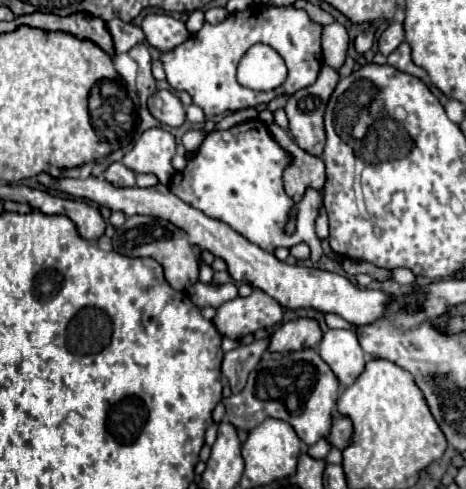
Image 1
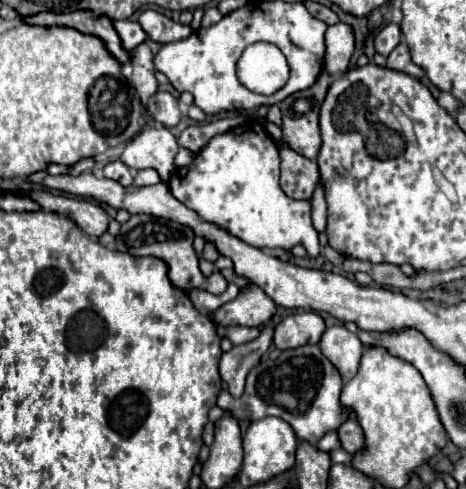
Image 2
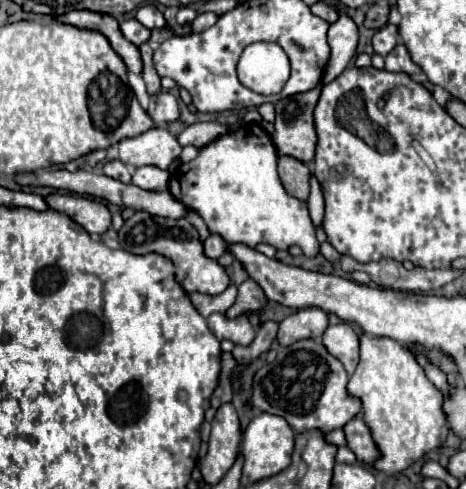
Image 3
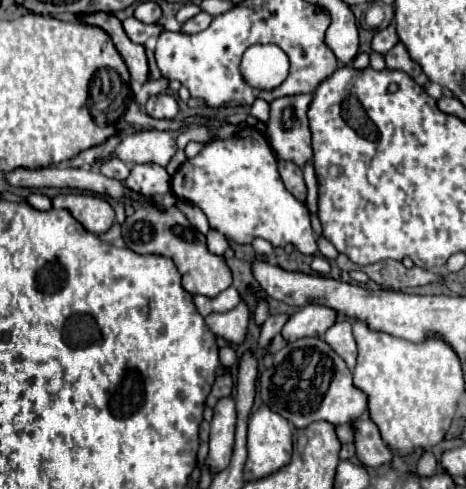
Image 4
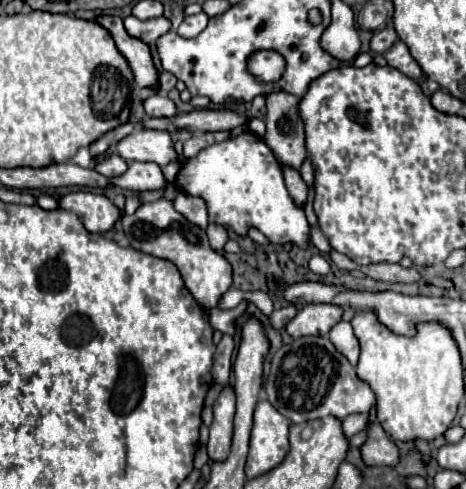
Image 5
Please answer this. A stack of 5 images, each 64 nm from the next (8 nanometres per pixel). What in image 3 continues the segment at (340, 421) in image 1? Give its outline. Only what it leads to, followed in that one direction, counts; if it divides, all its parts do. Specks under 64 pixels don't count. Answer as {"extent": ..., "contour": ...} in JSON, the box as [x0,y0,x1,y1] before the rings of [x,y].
{"extent":[344,414,382,464],"contour":[[[362,414],[354,416],[346,426],[344,426],[346,438],[348,438],[348,446],[352,448],[352,452],[356,454],[356,458],[362,464],[374,464],[382,454],[376,448],[376,442],[372,440],[372,432],[370,428],[364,424]]]}

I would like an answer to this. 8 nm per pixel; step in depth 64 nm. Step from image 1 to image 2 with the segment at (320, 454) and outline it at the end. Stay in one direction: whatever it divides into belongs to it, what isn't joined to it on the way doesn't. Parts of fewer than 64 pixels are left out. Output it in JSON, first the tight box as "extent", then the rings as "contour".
{"extent":[318,432,340,452],"contour":[[[328,432],[328,436],[324,436],[324,438],[318,442],[318,448],[324,450],[324,452],[336,450],[336,448],[340,448],[340,438],[336,436],[336,432]]]}

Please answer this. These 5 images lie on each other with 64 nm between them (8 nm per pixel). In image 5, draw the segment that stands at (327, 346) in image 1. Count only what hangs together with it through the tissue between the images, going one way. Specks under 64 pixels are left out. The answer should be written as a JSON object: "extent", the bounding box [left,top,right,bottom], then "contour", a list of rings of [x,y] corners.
{"extent":[330,322,360,366],"contour":[[[338,322],[332,330],[330,330],[330,340],[332,344],[350,360],[352,366],[358,364],[358,356],[360,356],[360,344],[354,336],[354,330],[352,330],[352,324],[350,322]]]}

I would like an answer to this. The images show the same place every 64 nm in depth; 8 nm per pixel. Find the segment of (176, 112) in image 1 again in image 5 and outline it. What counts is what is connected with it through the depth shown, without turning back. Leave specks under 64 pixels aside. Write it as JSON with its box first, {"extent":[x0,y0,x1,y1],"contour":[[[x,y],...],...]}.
{"extent":[144,94,176,118],"contour":[[[154,94],[144,100],[144,110],[150,118],[162,118],[162,116],[176,116],[176,106],[168,96]]]}

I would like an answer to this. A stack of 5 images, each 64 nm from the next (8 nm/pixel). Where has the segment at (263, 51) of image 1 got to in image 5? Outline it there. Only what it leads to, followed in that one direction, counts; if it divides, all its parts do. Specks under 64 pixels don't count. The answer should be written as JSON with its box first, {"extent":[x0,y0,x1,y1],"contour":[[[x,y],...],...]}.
{"extent":[248,52,284,82],"contour":[[[254,52],[248,62],[248,70],[262,82],[274,82],[284,72],[284,60],[278,52]]]}

